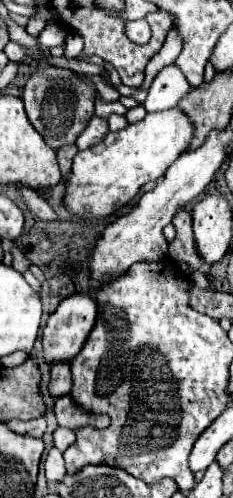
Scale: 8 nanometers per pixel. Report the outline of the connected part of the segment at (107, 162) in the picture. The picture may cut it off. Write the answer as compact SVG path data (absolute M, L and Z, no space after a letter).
M180 108L150 112L142 122L130 124L120 132L108 132L104 142L78 152L72 174L66 180L64 206L82 220L104 218L128 204L146 182L164 176L164 170L186 150L192 140L192 122Z

